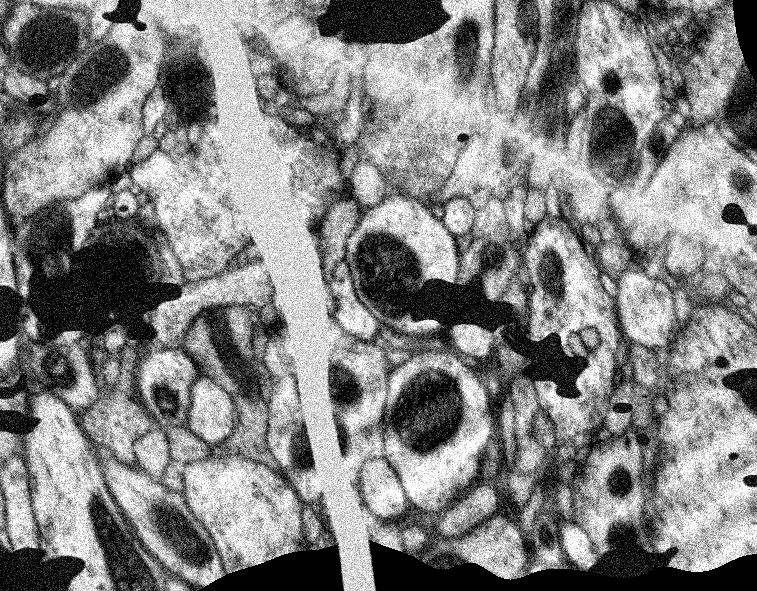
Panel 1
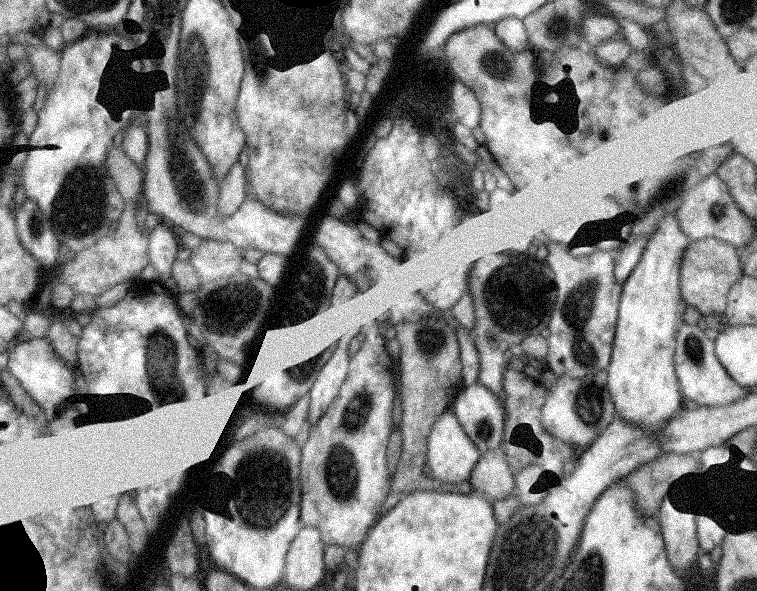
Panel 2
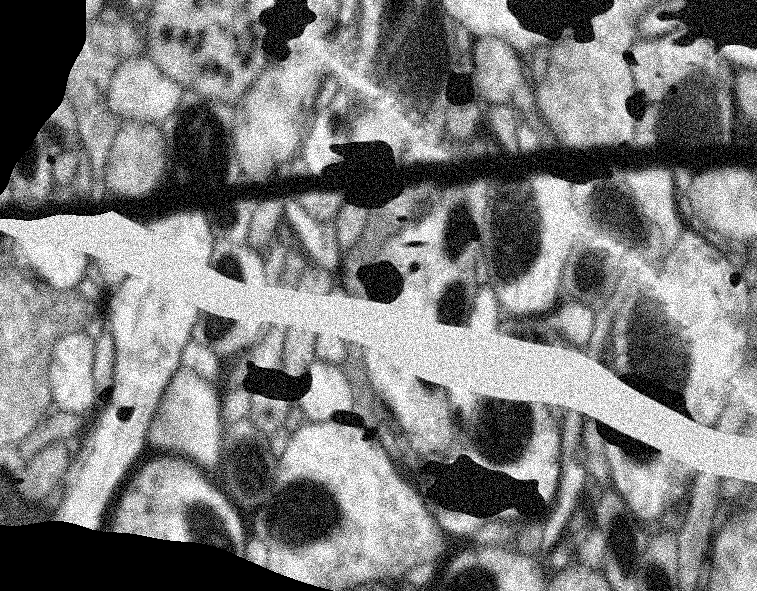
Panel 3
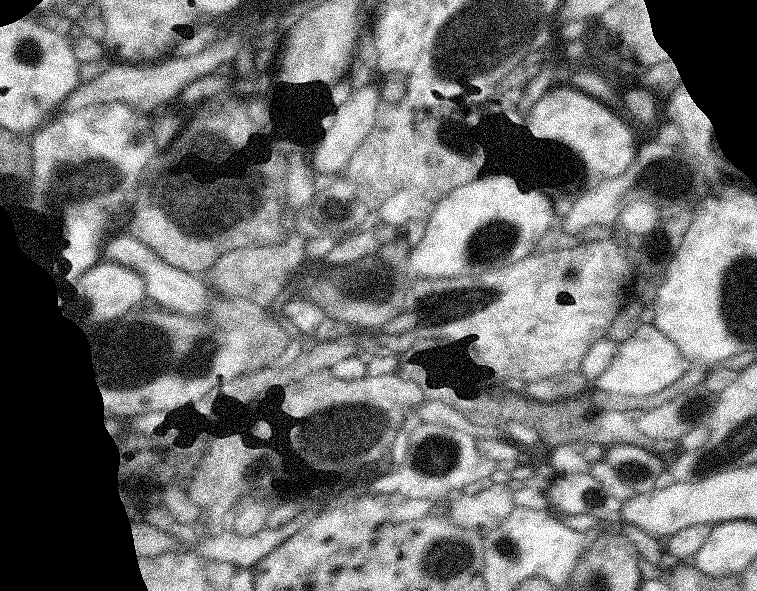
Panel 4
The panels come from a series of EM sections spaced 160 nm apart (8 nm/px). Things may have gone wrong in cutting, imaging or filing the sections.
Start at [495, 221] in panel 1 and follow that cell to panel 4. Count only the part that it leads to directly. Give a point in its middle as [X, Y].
[352, 121]

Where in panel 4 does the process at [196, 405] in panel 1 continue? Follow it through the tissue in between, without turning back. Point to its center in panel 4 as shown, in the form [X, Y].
[647, 364]

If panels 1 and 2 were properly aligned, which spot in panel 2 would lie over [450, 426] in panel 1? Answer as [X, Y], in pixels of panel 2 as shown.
[245, 509]

